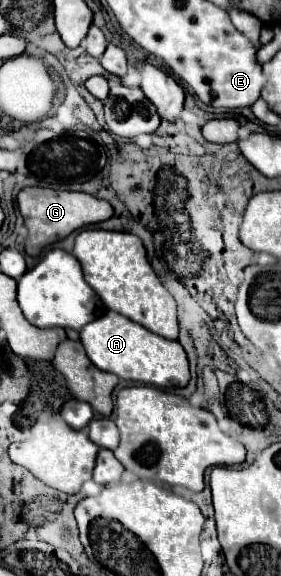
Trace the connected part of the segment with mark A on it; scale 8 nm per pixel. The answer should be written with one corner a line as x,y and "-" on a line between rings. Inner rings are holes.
107,311
103,317
87,323
81,329
81,343
87,351
87,357
101,371
115,373
127,381
139,381
169,389
169,387
185,387
191,379
187,355
179,341
163,339
147,331
143,325
115,311

